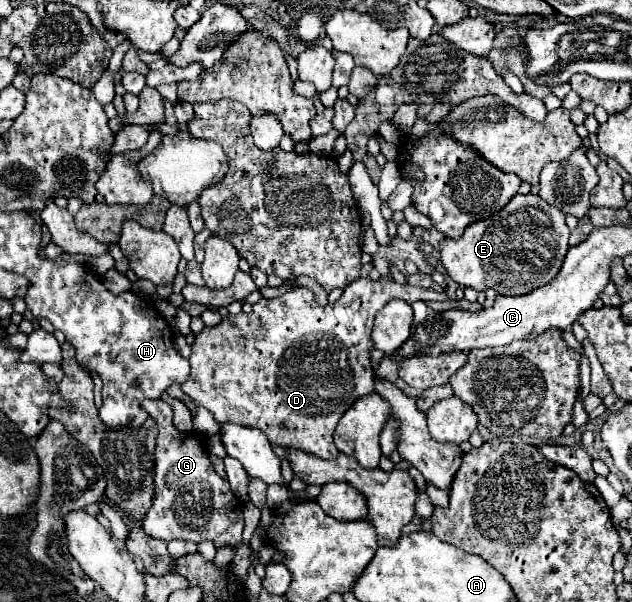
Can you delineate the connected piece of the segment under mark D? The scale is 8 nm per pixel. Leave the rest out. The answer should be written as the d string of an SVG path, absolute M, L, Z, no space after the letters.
M357 278L347 284L341 298L333 304L319 306L307 288L293 288L279 298L263 298L253 304L253 312L227 316L213 328L203 328L193 342L191 352L191 380L187 380L181 390L191 396L197 406L207 408L217 422L243 424L259 428L267 434L269 442L279 446L295 446L303 452L315 454L319 458L333 458L339 450L333 444L333 432L339 418L351 408L355 400L373 392L373 366L369 360L371 348L371 328L375 314L389 300L443 300L449 302L445 292L437 294L433 290L417 286L401 286L395 280L379 278L377 282L369 278Z

